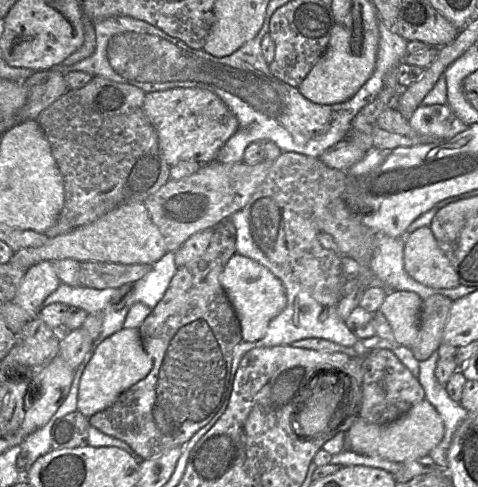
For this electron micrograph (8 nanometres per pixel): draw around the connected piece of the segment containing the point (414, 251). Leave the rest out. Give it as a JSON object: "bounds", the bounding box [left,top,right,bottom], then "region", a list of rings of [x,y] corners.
{"bounds":[404,226,460,289],"region":[[[430,226],[420,227],[405,238],[404,269],[415,281],[452,289],[460,285],[450,261],[440,250]]]}

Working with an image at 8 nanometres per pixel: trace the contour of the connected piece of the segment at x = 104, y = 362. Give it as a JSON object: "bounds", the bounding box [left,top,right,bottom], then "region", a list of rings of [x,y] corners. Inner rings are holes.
{"bounds":[77,328,152,418],"region":[[[123,328],[103,340],[86,365],[79,383],[77,411],[87,418],[110,407],[118,396],[148,375],[152,359],[144,350],[139,329]]]}

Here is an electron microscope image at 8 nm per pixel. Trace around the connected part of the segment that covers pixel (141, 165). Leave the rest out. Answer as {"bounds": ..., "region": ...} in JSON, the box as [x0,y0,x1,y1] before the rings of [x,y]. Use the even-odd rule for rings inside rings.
{"bounds":[36,76,171,229],"region":[[[94,76],[83,88],[69,89],[40,113],[36,121],[50,144],[64,180],[64,205],[54,226],[64,224],[74,229],[90,224],[122,205],[144,203],[171,179],[170,166],[159,149],[157,132],[144,112],[145,95],[136,86]]]}

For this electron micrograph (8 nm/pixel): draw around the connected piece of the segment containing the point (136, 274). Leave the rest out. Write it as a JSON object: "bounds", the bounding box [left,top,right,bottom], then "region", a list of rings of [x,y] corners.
{"bounds":[79,262,152,289],"region":[[[81,262],[79,282],[81,286],[95,289],[117,289],[124,284],[135,283],[152,268],[150,264],[116,264],[109,262]]]}

